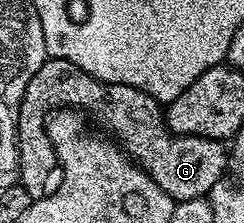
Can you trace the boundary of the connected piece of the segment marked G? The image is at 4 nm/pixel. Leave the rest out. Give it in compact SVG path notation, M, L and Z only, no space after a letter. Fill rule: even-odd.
M48 58L40 70L32 74L18 111L18 130L24 130L26 152L16 152L16 174L24 174L20 183L24 190L28 190L31 201L52 194L62 181L62 178L50 178L48 174L52 158L58 158L58 155L54 146L48 146L50 139L46 133L46 117L55 109L94 105L99 122L107 128L105 131L118 147L176 202L209 197L212 186L227 175L228 148L223 141L203 136L177 136L166 125L163 105L144 94L144 90L136 90L136 86L105 84L72 62ZM32 166L38 166L34 174Z

